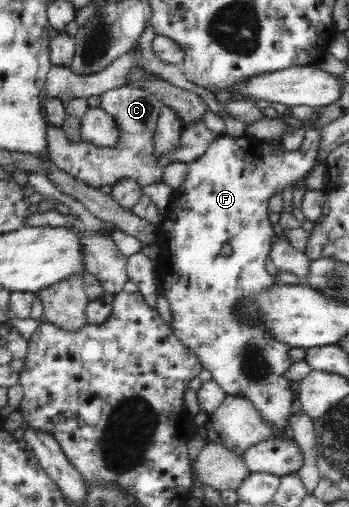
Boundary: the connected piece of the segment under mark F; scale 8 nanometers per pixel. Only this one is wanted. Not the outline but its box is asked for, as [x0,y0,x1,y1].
[156,128,322,477]

